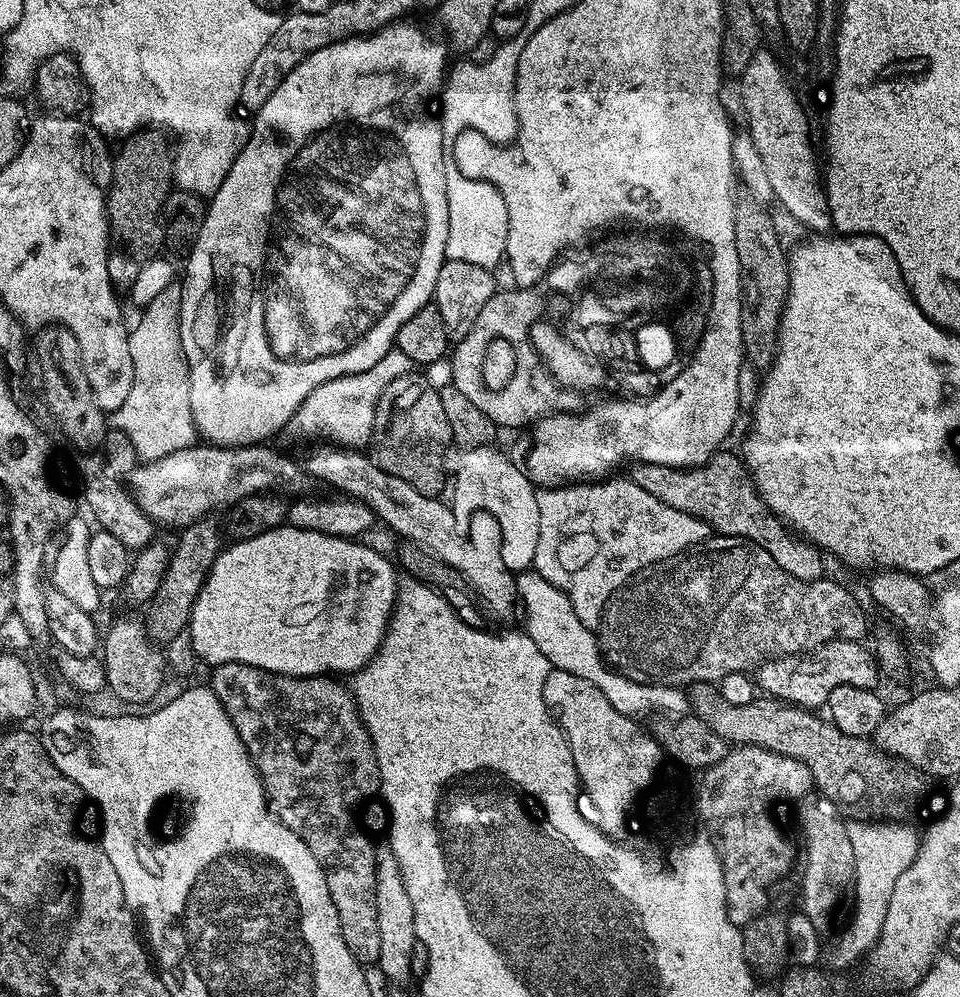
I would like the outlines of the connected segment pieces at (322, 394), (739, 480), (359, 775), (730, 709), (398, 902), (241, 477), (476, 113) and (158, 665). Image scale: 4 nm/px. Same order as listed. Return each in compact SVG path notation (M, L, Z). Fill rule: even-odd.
M390 350L370 370L350 374L342 378L334 378L322 386L318 386L292 416L291 427L297 428L304 436L322 436L323 441L336 446L360 450L372 439L374 414L378 406L378 398L382 398L382 390L394 382L394 378L402 378L413 371L414 365L406 354Z
M721 450L711 456L707 462L697 468L671 468L661 464L631 465L630 479L646 494L658 498L674 510L682 510L704 521L713 533L722 536L737 536L758 545L786 574L799 580L819 580L824 575L824 556L815 544L801 538L789 528L780 517L775 516L764 505L752 475L744 465L743 459L727 450Z
M218 664L211 672L211 692L236 728L245 751L249 757L254 758L256 772L264 784L269 809L286 827L294 826L294 834L298 834L300 830L302 834L298 834L298 838L302 838L302 842L306 842L306 846L314 848L318 854L336 852L342 840L342 832L336 830L340 822L330 820L340 820L340 808L344 804L352 804L346 802L346 798L350 800L350 796L356 796L356 800L359 800L359 796L372 800L377 795L372 788L376 788L375 784L380 779L372 739L362 722L360 708L351 691L345 685L343 688L336 678L283 676L249 664ZM326 828L332 828L338 834L330 834L326 838Z
M715 683L691 685L690 697L691 711L706 722L714 734L732 746L768 749L794 758L806 769L811 783L818 786L818 794L838 808L856 804L866 797L869 801L880 797L884 800L885 821L908 824L917 814L922 796L928 795L936 784L929 772L881 751L867 737L843 734L831 720L811 709L765 696L758 696L746 706L730 706ZM870 770L872 785L866 793L864 772L870 774Z
M377 847L376 851L376 909L378 910L378 935L382 938L378 942L380 958L379 968L384 971L389 981L404 980L412 972L412 951L418 948L416 931L414 930L414 906L408 893L408 881L400 869L400 863L396 860L391 847Z
M197 442L191 448L176 450L166 458L149 460L134 469L130 490L137 506L157 525L170 524L175 530L183 530L198 518L209 515L212 508L235 506L242 498L275 489L279 480L284 480L292 472L292 464L284 456L264 444L247 444L241 448L221 448L207 442Z
M520 38L502 40L497 43L490 58L485 60L465 58L461 64L451 65L442 89L444 103L442 110L446 115L447 123L454 124L455 133L471 130L487 135L493 142L508 142L508 122L518 122L508 118L508 112L516 112L516 110L508 110L508 108L516 108L516 106L508 106L508 99L514 95L516 67L523 45L524 40Z
M122 616L105 630L100 643L100 661L104 665L105 687L126 702L148 702L168 675L163 651L153 642L147 625L138 616Z

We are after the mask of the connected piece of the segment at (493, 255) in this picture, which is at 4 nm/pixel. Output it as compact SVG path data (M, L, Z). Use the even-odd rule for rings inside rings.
M458 173L452 176L452 196L448 200L448 237L446 238L445 257L458 262L468 262L470 266L478 266L489 270L495 269L495 264L505 259L506 238L508 228L500 228L500 204L503 200L492 200L494 185L486 180L471 180L466 178L468 184L460 184L464 176Z

